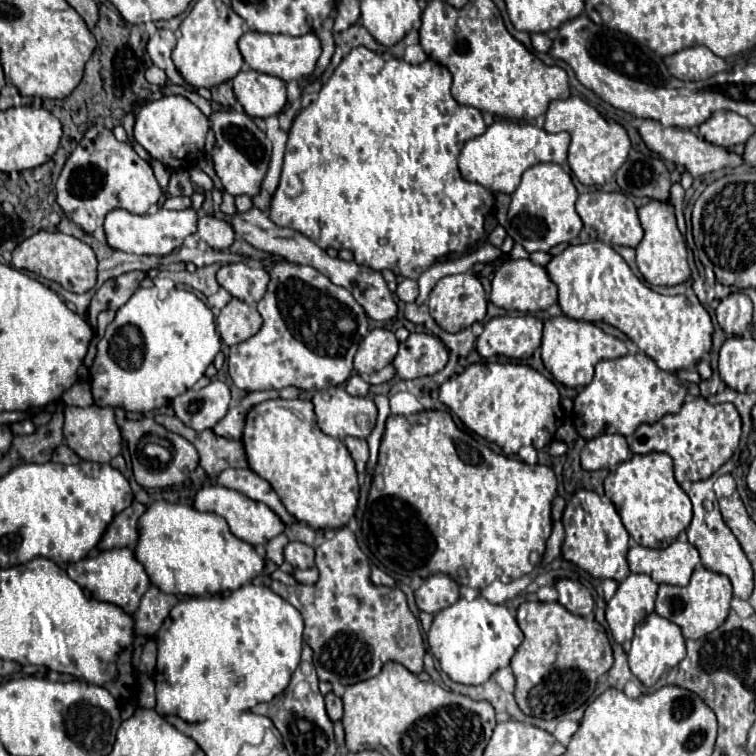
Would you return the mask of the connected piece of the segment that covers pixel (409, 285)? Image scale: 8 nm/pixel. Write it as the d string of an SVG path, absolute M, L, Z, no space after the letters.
M409 278L401 280L399 286L397 286L397 296L403 302L415 302L415 298L417 298L417 282L409 280Z

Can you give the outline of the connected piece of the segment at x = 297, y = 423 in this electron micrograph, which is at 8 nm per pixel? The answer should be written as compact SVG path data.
M267 400L257 404L243 434L249 468L271 484L283 506L313 530L335 530L349 524L357 510L359 482L345 444L319 432L309 400Z

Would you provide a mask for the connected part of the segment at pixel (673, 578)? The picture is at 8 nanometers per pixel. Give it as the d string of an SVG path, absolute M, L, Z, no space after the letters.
M675 540L671 546L659 550L635 546L627 554L627 562L631 572L651 576L655 584L687 586L701 558L695 546L691 546L689 542Z

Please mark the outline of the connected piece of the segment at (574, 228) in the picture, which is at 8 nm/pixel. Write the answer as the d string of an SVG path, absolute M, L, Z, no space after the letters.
M535 164L523 172L521 184L511 194L505 230L527 252L547 252L561 242L571 242L583 228L583 222L575 212L575 200L577 190L573 186L573 180L559 164Z

